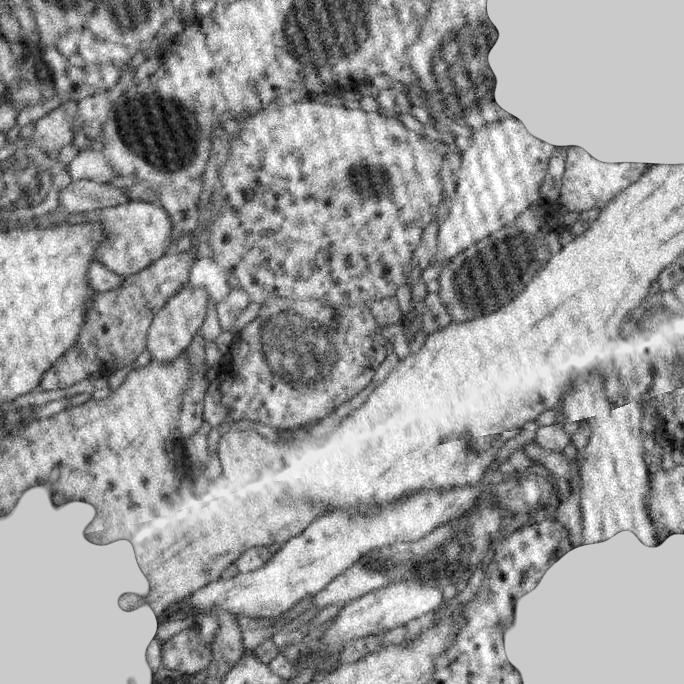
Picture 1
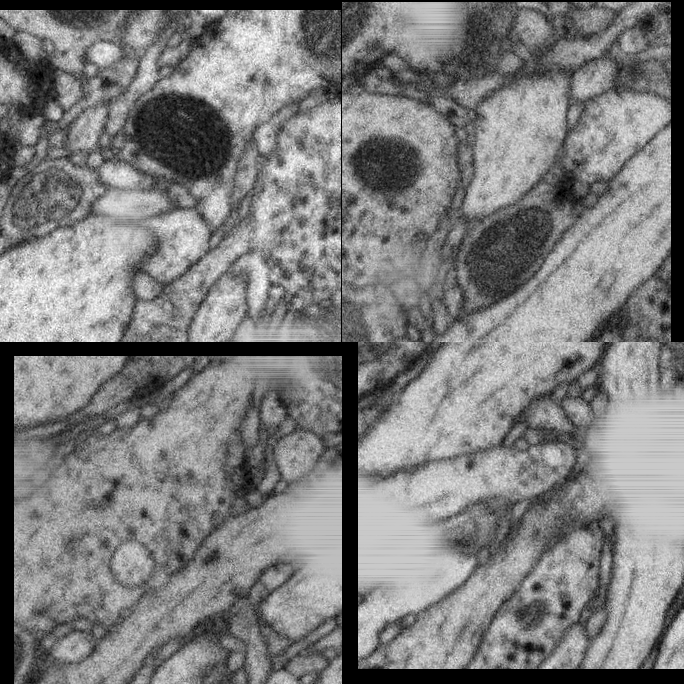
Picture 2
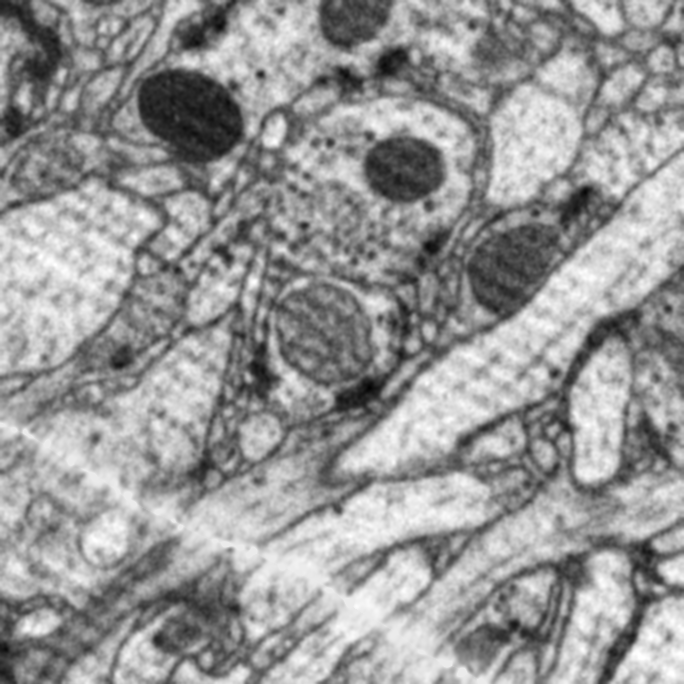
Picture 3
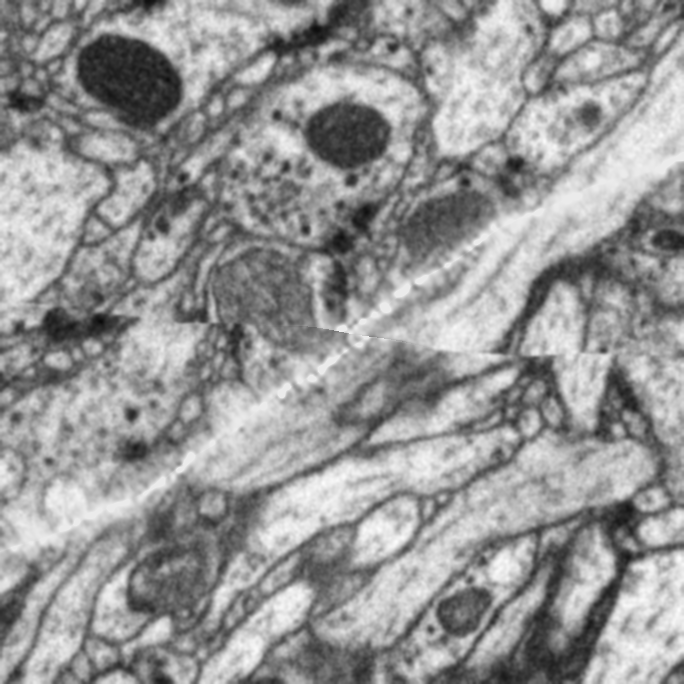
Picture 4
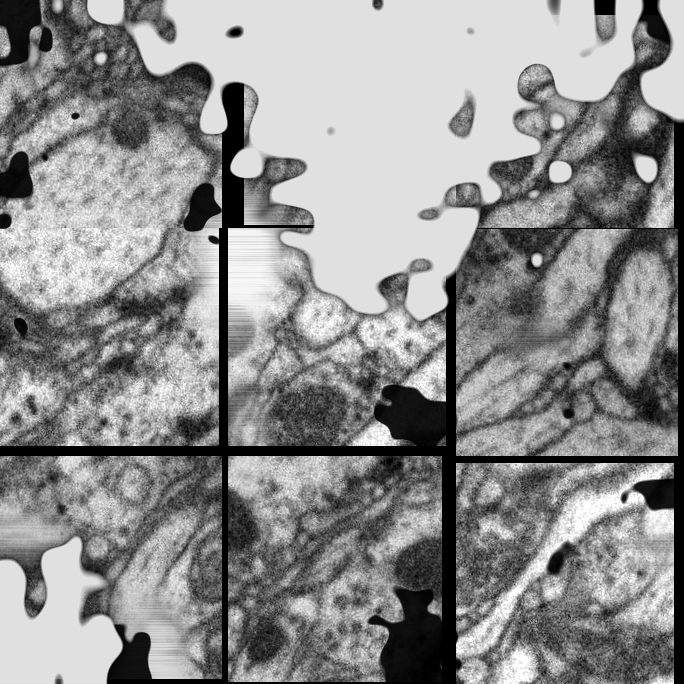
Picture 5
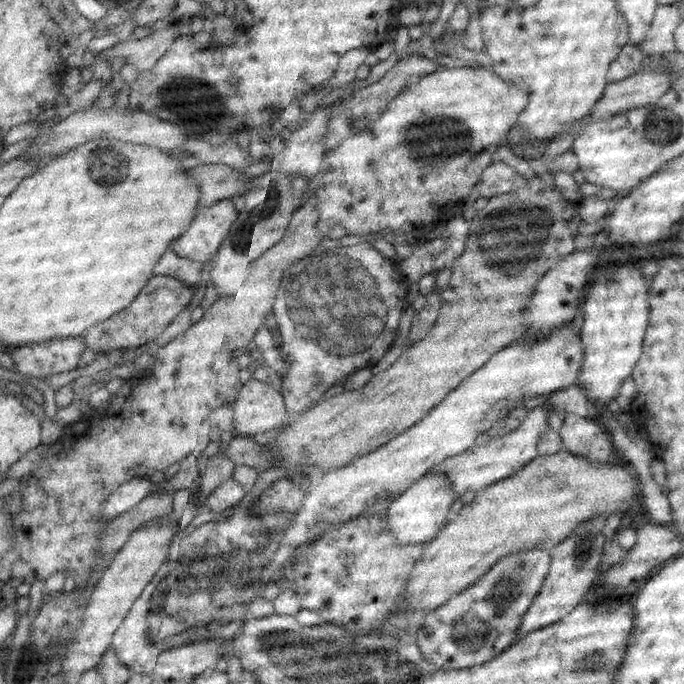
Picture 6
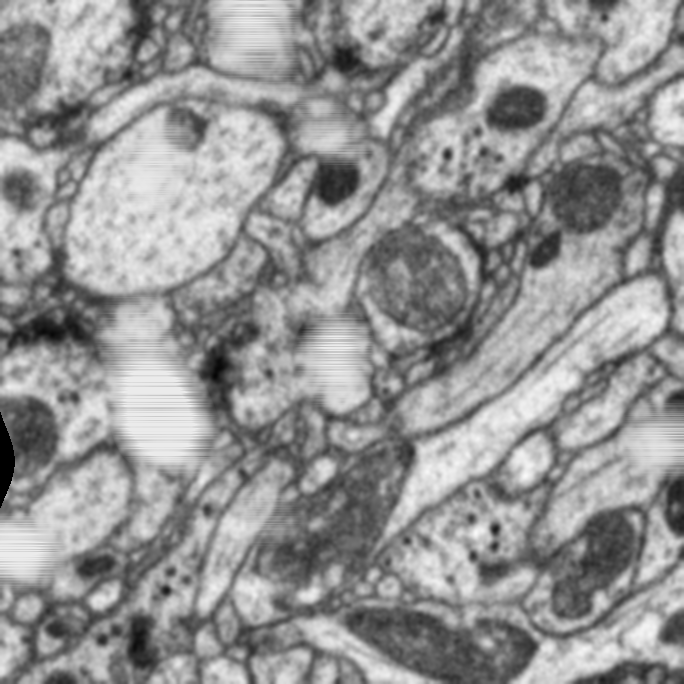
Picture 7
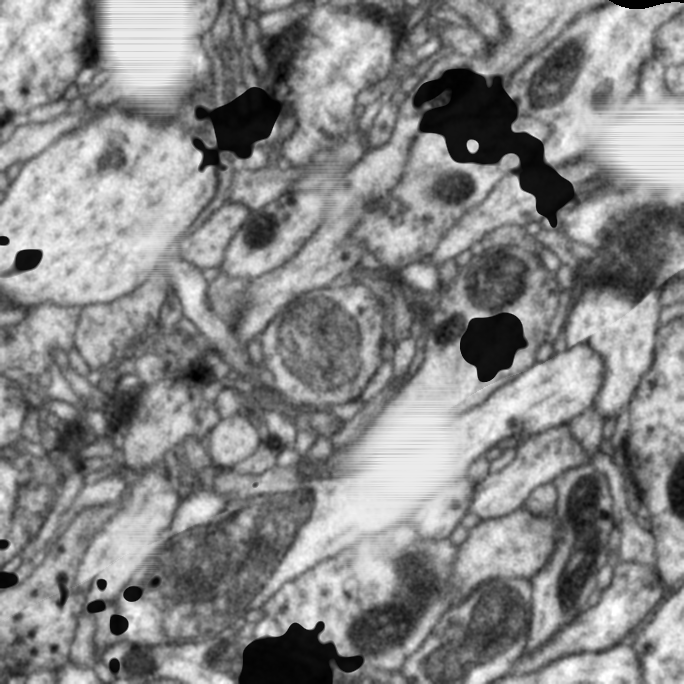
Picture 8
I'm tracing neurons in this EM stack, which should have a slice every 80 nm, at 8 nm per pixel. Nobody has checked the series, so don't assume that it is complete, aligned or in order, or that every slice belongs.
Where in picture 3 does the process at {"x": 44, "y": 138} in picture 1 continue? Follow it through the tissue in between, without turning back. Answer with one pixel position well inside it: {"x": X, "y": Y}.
{"x": 96, "y": 96}

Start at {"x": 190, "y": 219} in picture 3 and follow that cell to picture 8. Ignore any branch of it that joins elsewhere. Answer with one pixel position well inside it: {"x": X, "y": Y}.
{"x": 205, "y": 248}

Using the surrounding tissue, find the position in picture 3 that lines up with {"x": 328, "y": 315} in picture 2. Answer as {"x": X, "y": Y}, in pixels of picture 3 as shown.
{"x": 318, "y": 305}

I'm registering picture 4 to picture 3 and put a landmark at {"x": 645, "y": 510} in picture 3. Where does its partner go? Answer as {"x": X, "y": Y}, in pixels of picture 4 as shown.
{"x": 629, "y": 471}

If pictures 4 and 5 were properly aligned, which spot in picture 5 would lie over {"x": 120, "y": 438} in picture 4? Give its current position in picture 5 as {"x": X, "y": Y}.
{"x": 183, "y": 417}

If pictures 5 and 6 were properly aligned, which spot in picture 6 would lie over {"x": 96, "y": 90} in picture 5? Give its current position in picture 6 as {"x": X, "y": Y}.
{"x": 73, "y": 128}

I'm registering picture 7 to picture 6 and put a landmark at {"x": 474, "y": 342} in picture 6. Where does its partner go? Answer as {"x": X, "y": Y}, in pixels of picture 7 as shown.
{"x": 555, "y": 309}

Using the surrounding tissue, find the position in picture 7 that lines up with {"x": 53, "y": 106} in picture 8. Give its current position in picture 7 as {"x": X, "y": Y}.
{"x": 120, "y": 86}

